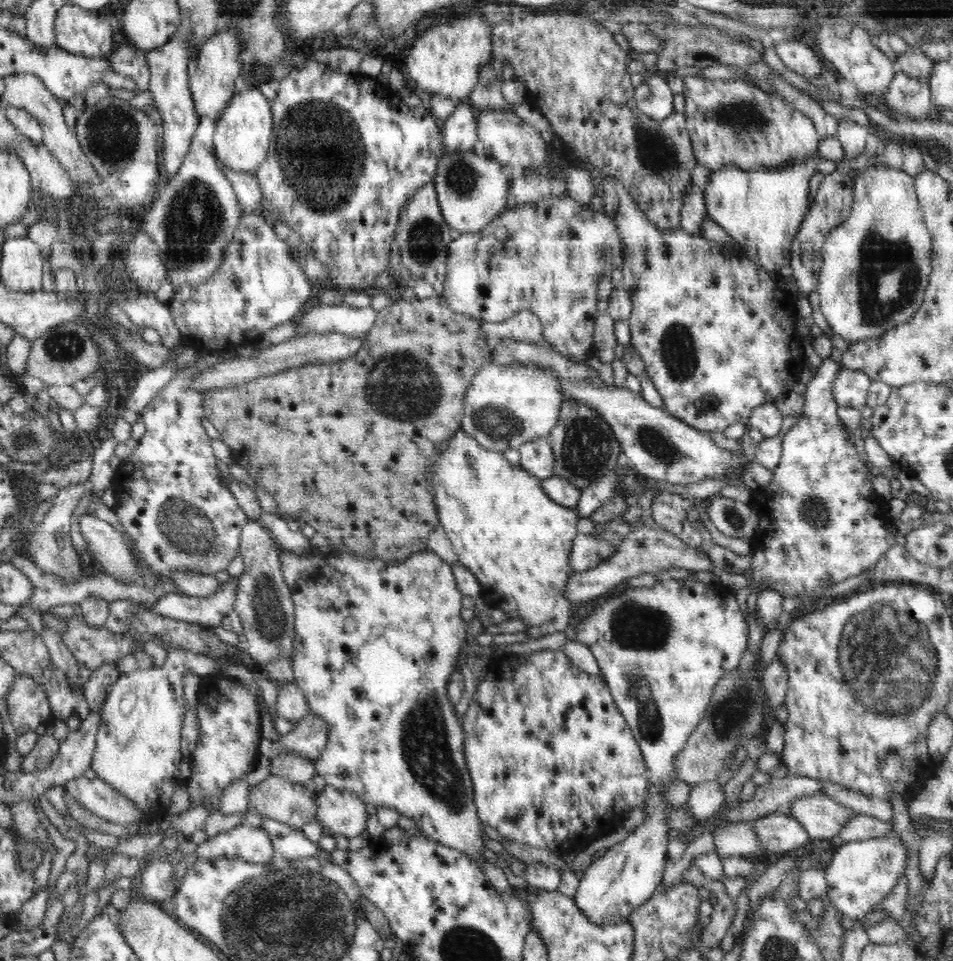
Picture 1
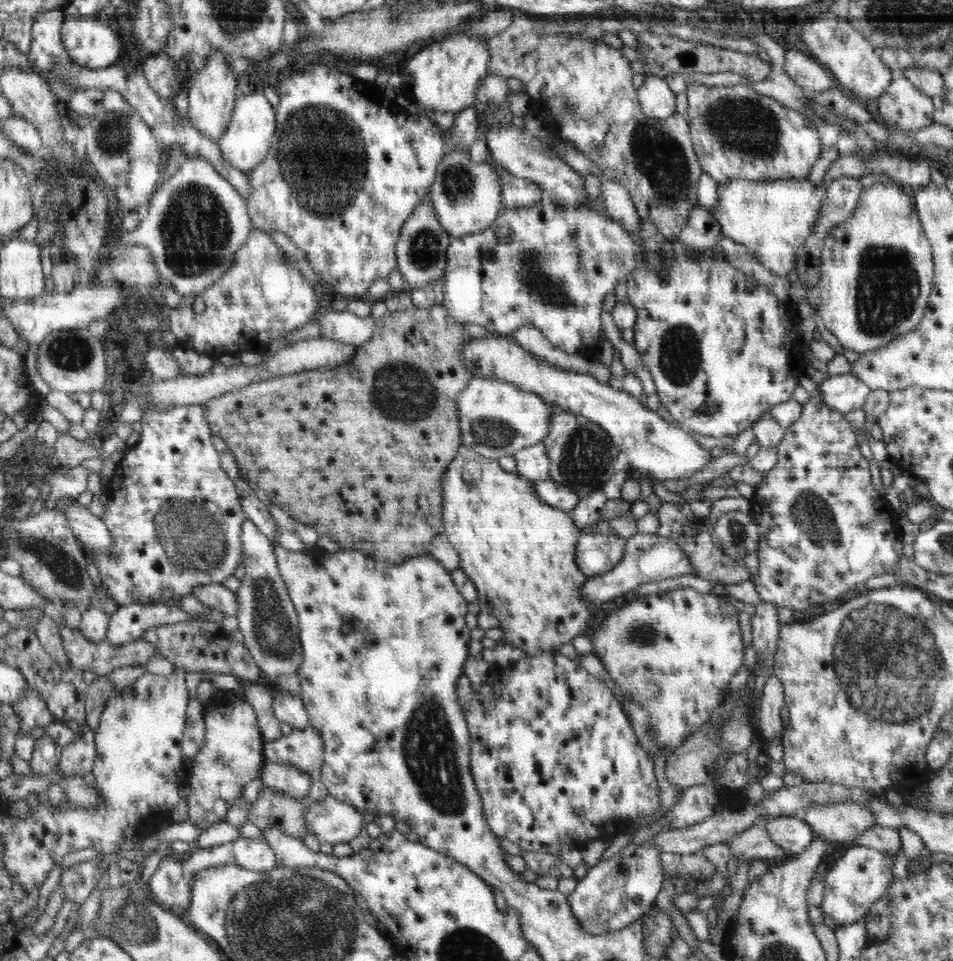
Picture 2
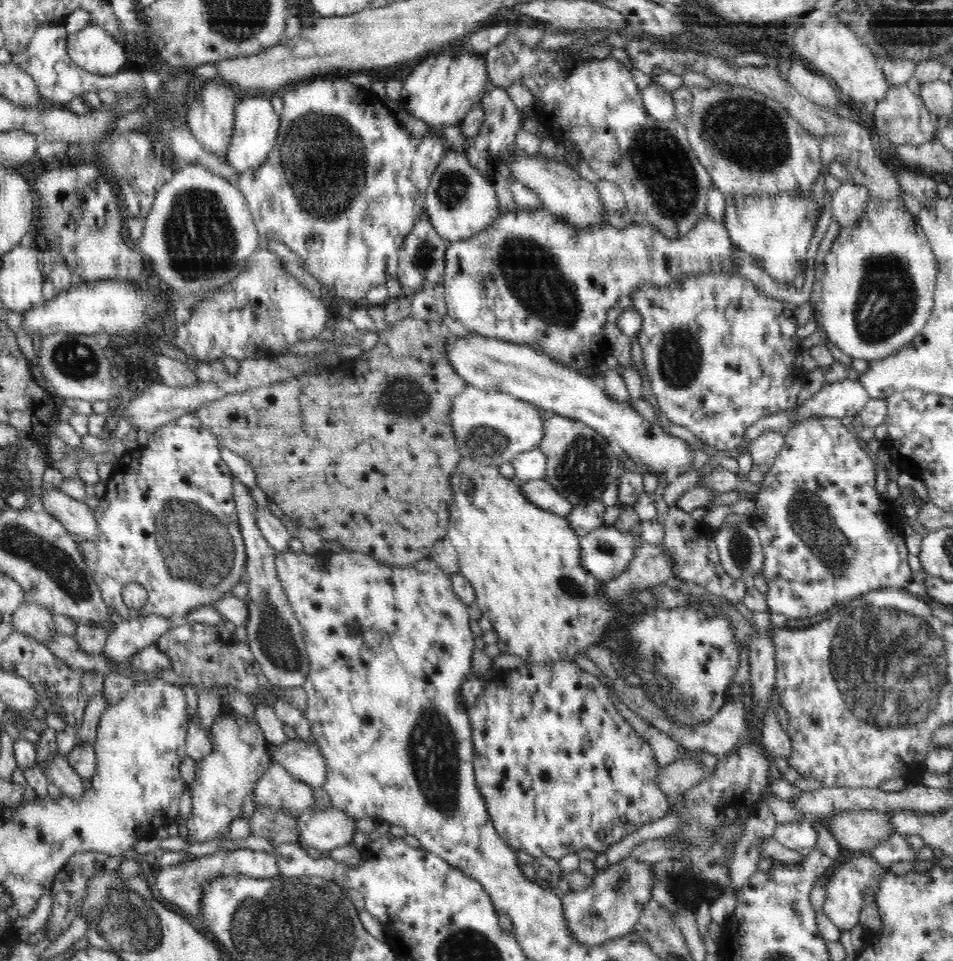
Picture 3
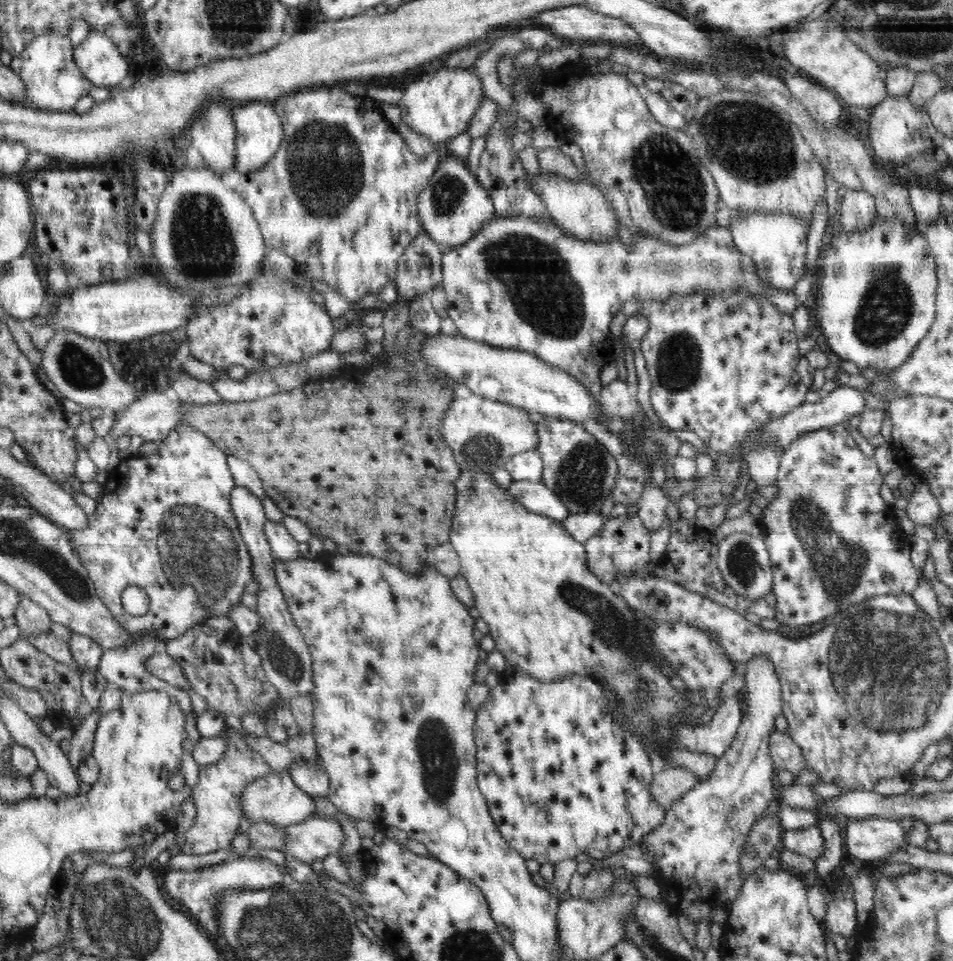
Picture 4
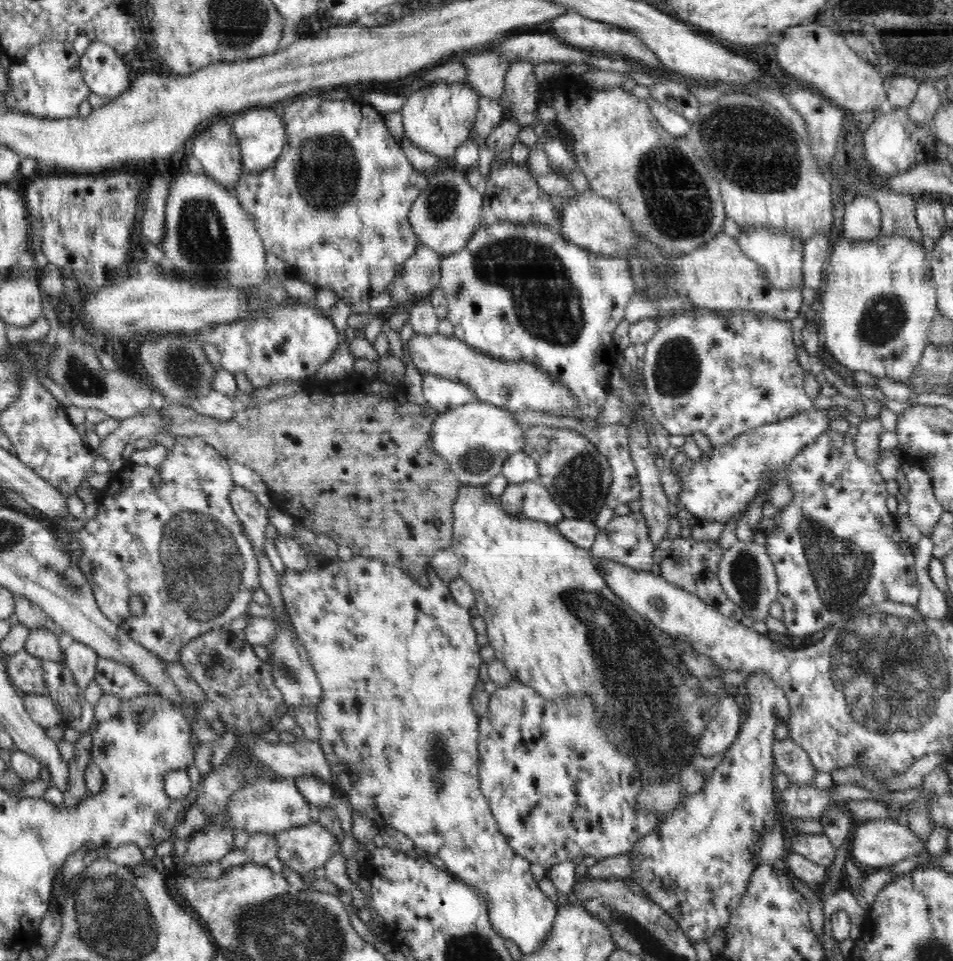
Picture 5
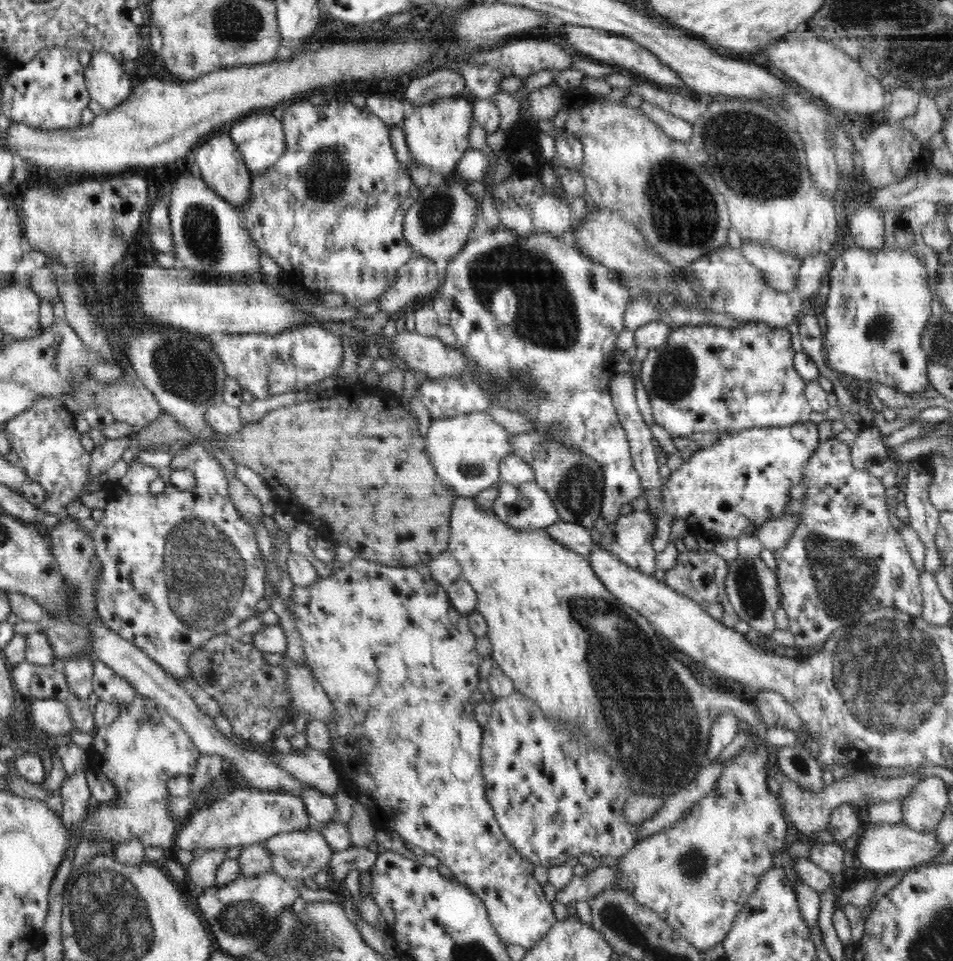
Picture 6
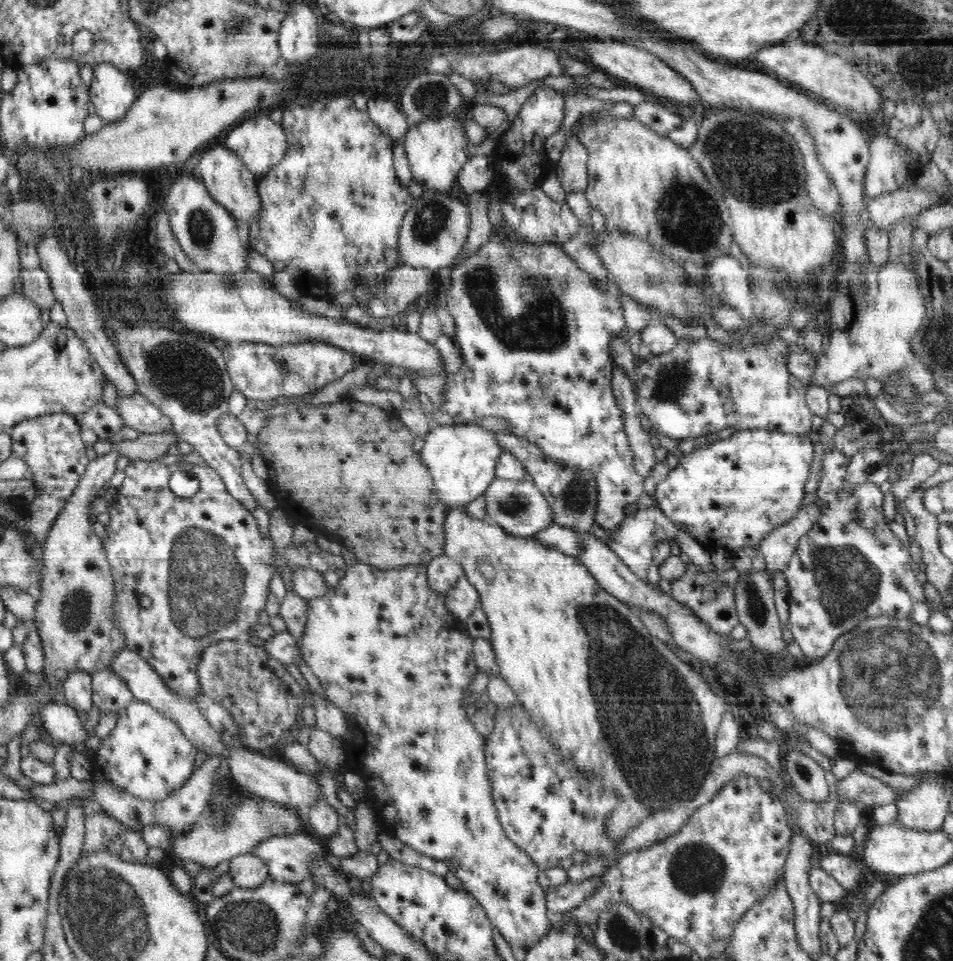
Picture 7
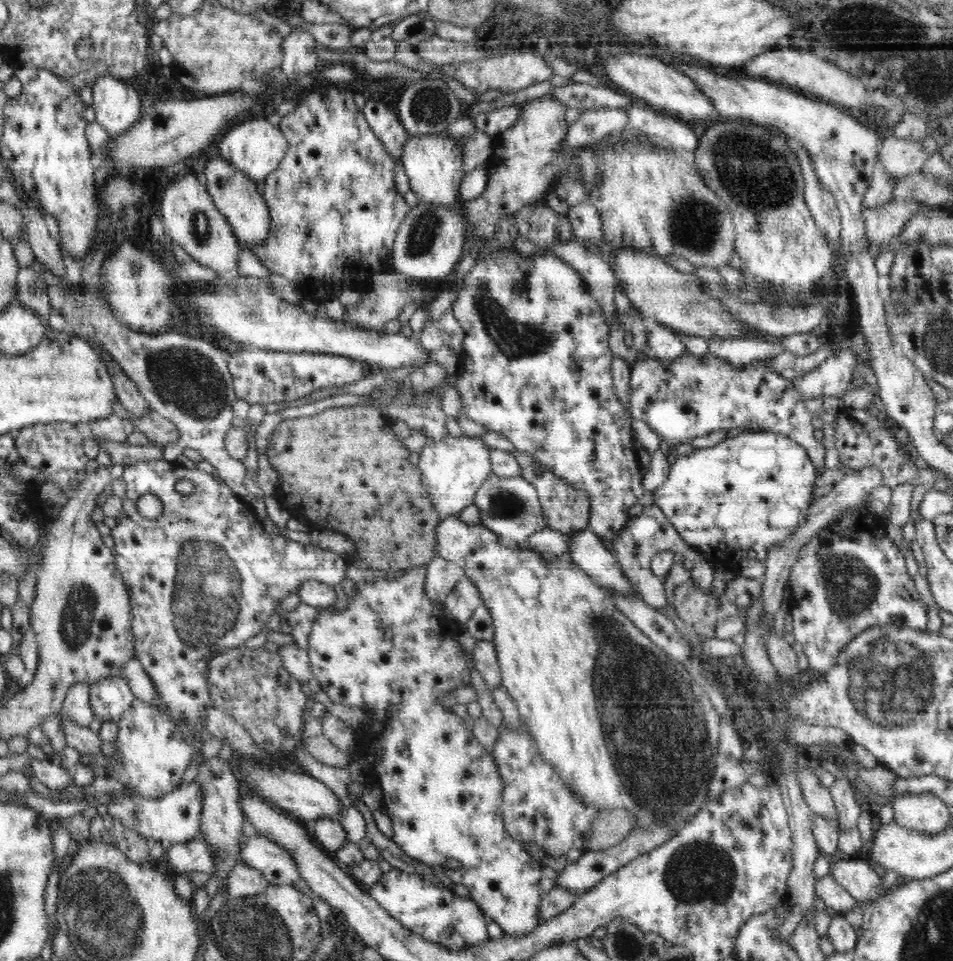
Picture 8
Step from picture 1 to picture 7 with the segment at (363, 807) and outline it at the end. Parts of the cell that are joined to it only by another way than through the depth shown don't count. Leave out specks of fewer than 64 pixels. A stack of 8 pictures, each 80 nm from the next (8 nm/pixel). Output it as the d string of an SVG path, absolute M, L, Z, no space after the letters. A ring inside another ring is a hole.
M280 835L262 840L258 846L250 848L250 853L258 855L266 866L268 876L287 883L299 883L312 879L312 862L327 858L322 849L323 841L310 835Z

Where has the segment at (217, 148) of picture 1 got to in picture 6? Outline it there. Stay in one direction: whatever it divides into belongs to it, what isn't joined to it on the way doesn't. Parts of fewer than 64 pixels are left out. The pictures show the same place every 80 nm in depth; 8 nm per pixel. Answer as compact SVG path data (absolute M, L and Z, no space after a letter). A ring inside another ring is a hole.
M256 114L241 119L229 125L228 132L232 137L232 141L236 143L236 147L240 150L240 154L242 154L242 158L244 158L250 172L260 174L270 168L285 151L286 135L283 131L283 125L273 114Z

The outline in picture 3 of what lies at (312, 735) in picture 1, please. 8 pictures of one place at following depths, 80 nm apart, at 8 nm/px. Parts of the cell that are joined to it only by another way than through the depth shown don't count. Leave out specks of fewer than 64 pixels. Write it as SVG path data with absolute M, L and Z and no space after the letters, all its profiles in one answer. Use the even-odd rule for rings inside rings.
M295 737L281 745L269 744L268 753L274 763L283 766L295 779L310 785L312 790L322 787L326 782L325 760L312 738Z

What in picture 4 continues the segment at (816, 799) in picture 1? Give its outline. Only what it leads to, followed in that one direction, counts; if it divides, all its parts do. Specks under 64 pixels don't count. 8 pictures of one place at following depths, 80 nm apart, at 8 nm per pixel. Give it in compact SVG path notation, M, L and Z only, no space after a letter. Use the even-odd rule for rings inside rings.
M871 816L843 820L846 853L859 863L879 862L900 847L907 847L907 834L897 820Z

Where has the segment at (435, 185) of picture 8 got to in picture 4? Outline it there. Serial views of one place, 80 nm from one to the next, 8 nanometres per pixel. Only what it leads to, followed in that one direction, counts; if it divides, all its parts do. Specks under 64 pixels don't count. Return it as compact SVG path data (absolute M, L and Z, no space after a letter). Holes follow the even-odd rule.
M442 64L438 70L426 72L414 78L403 91L404 96L397 104L403 122L416 133L427 136L434 148L444 151L450 138L466 133L470 122L477 114L480 104L486 98L482 82L474 67L454 68Z

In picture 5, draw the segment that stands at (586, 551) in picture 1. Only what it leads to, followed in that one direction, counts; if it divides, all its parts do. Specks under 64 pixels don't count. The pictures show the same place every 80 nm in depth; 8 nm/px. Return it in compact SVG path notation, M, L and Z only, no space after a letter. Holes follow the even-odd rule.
M631 512L628 516L614 516L606 528L599 532L589 552L594 557L596 571L601 572L601 563L614 561L634 571L651 572L654 562L654 550L657 550L650 539L648 524L640 512Z

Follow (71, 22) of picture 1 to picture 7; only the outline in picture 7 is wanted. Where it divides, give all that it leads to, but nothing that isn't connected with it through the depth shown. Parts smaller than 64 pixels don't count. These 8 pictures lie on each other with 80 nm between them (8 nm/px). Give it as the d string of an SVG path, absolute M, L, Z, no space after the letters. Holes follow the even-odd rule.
M98 64L98 68L93 68L92 72L89 95L96 107L96 115L104 124L124 120L128 108L136 100L136 90L128 82L128 76L112 64Z

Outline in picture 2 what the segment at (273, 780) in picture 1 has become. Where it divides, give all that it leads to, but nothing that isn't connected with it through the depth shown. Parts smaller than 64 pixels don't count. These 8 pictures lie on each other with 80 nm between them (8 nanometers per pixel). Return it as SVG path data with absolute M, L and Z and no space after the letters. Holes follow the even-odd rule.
M262 789L258 799L252 804L249 820L265 831L266 827L276 826L284 833L304 839L306 836L306 812L309 803L295 800L284 793Z

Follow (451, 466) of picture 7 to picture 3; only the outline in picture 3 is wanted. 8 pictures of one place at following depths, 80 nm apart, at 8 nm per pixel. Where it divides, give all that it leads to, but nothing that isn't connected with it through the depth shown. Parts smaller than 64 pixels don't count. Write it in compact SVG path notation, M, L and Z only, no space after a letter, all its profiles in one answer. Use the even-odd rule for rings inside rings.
M466 384L452 404L450 427L461 457L476 458L484 465L498 467L511 462L521 452L540 446L544 436L544 414L538 406L504 391L486 391Z

